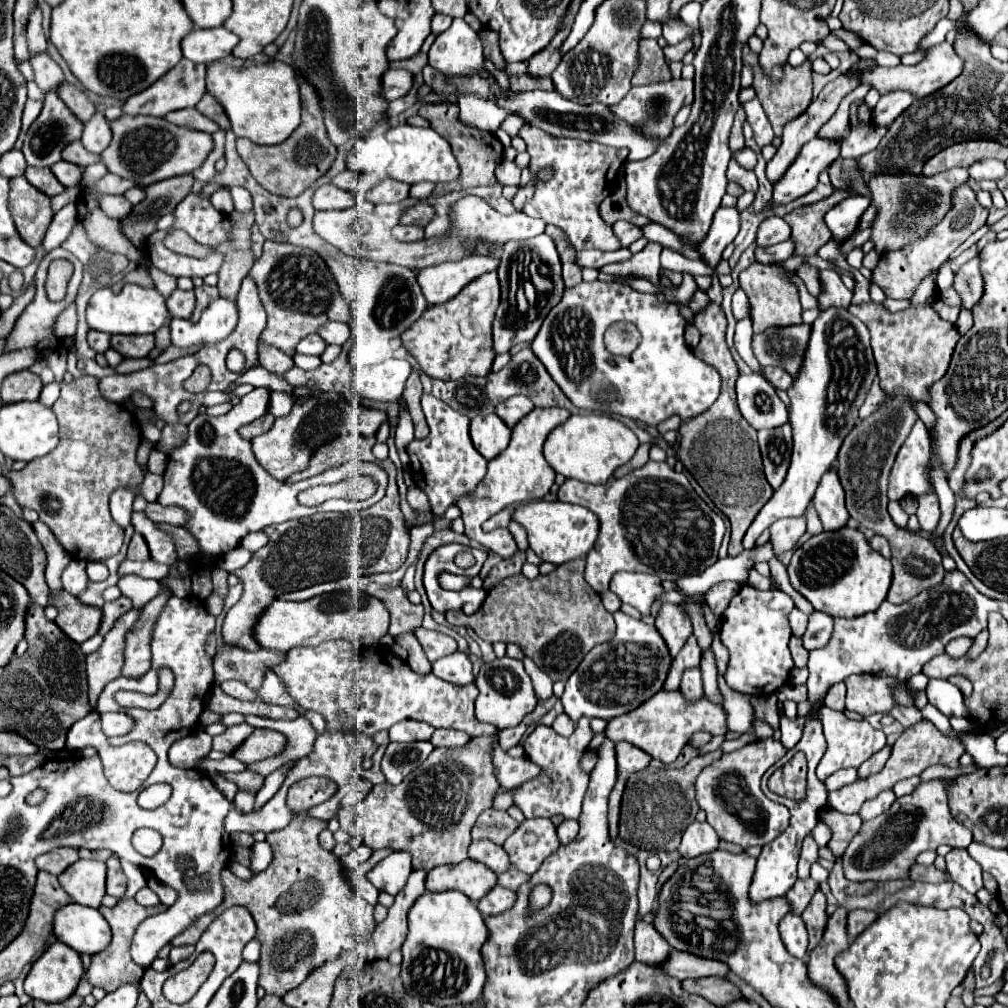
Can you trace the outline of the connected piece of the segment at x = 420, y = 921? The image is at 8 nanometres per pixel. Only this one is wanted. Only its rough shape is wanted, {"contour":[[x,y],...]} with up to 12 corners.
{"contour":[[425,891],[401,947],[405,989],[477,1001],[485,921],[457,891]]}

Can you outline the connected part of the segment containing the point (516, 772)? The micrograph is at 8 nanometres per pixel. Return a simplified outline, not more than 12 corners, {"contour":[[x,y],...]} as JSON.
{"contour":[[495,741],[497,781],[513,789],[533,779],[539,767],[527,757],[509,757]]}

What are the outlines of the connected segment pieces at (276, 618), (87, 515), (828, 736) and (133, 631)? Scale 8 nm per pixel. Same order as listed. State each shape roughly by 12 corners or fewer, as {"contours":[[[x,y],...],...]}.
{"contours":[[[357,589],[275,599],[255,625],[265,649],[287,653],[349,639],[375,647],[385,603]],[[99,379],[63,381],[53,453],[11,471],[73,559],[123,545],[109,495],[143,483],[141,427]],[[819,707],[827,751],[819,781],[859,767],[885,747],[885,733]],[[171,593],[151,599],[125,635],[123,677],[151,669],[153,625]]]}

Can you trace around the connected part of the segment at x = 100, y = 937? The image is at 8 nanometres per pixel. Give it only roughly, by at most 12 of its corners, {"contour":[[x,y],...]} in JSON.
{"contour":[[63,905],[55,937],[77,953],[95,955],[111,943],[99,909]]}

